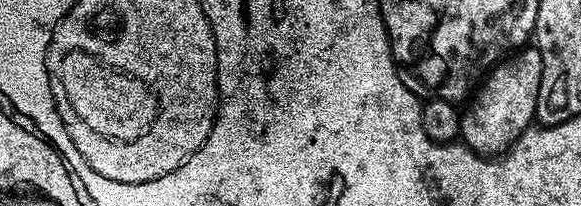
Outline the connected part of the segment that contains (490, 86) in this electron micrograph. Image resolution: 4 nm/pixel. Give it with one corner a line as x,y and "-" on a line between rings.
524,47
494,66
484,76
481,88
474,94
475,102
462,110
459,132
462,144
480,157
494,159
506,153
507,148
524,131
532,128
537,111
537,95
541,91
542,70
541,55
534,47

